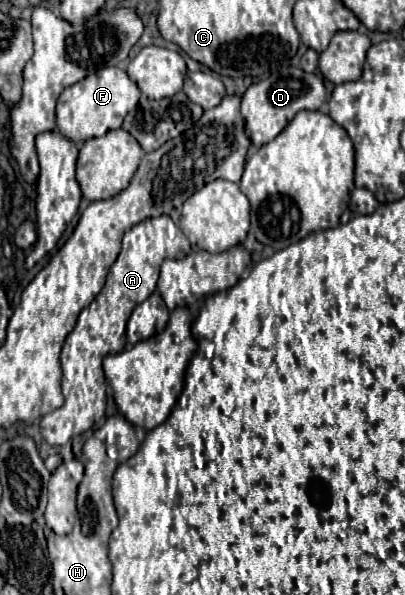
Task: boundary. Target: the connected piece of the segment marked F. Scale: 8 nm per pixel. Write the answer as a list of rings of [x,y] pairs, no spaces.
[[[102,68],[92,76],[68,86],[56,104],[56,122],[64,136],[72,142],[84,142],[96,136],[104,136],[108,130],[116,130],[122,126],[124,116],[138,106],[140,90],[136,82],[128,78],[128,74],[120,68]]]

